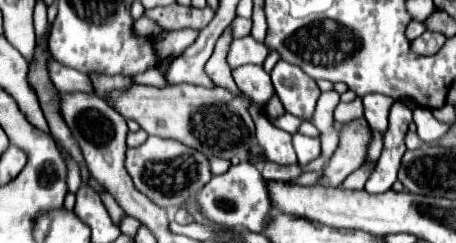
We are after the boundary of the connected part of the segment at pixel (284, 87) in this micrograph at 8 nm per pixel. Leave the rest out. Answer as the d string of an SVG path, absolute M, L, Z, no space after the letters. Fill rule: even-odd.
M279 60L275 64L275 68L271 70L271 80L285 112L305 122L311 122L317 98L321 94L317 82L299 66L289 64L285 60Z

